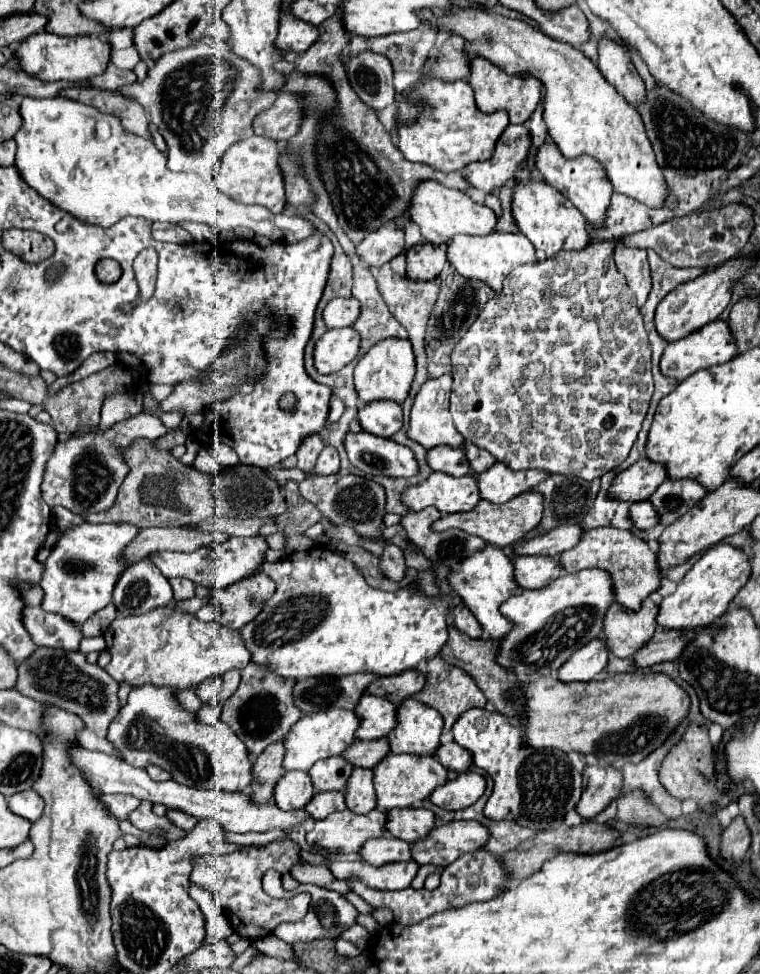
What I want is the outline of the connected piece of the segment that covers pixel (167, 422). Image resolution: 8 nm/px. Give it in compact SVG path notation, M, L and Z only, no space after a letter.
M166 412L166 414L160 416L162 424L164 424L168 430L176 430L176 428L180 426L180 422L182 422L180 418L182 418L182 412Z

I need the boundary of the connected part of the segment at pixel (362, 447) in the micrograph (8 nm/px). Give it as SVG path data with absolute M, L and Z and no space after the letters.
M364 430L358 434L348 432L344 448L350 464L372 476L384 474L392 478L410 478L418 472L418 462L410 448Z

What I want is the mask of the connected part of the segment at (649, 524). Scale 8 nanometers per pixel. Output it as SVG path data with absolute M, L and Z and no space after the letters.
M648 500L644 502L634 502L628 510L628 516L632 520L632 524L638 528L638 530L650 530L658 524L658 514L656 510L650 506Z

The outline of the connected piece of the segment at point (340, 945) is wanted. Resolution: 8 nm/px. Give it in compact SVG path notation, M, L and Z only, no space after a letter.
M338 938L338 942L336 942L336 952L342 954L342 956L350 956L350 958L362 954L356 944L352 944L352 942L348 942L348 940L342 940L342 938Z

